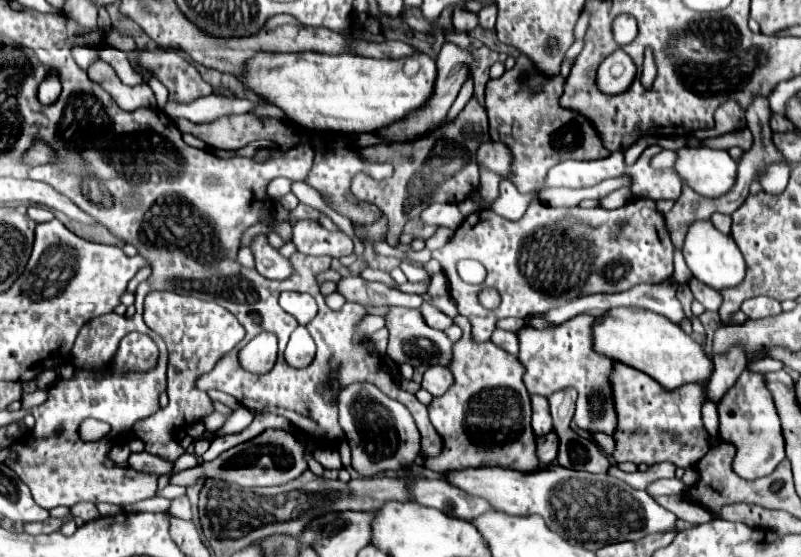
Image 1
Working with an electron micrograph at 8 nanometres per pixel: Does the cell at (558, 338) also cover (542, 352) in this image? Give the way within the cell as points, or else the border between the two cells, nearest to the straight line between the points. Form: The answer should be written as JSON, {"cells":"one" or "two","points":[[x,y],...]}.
{"cells":"one","points":[[558,347]]}

